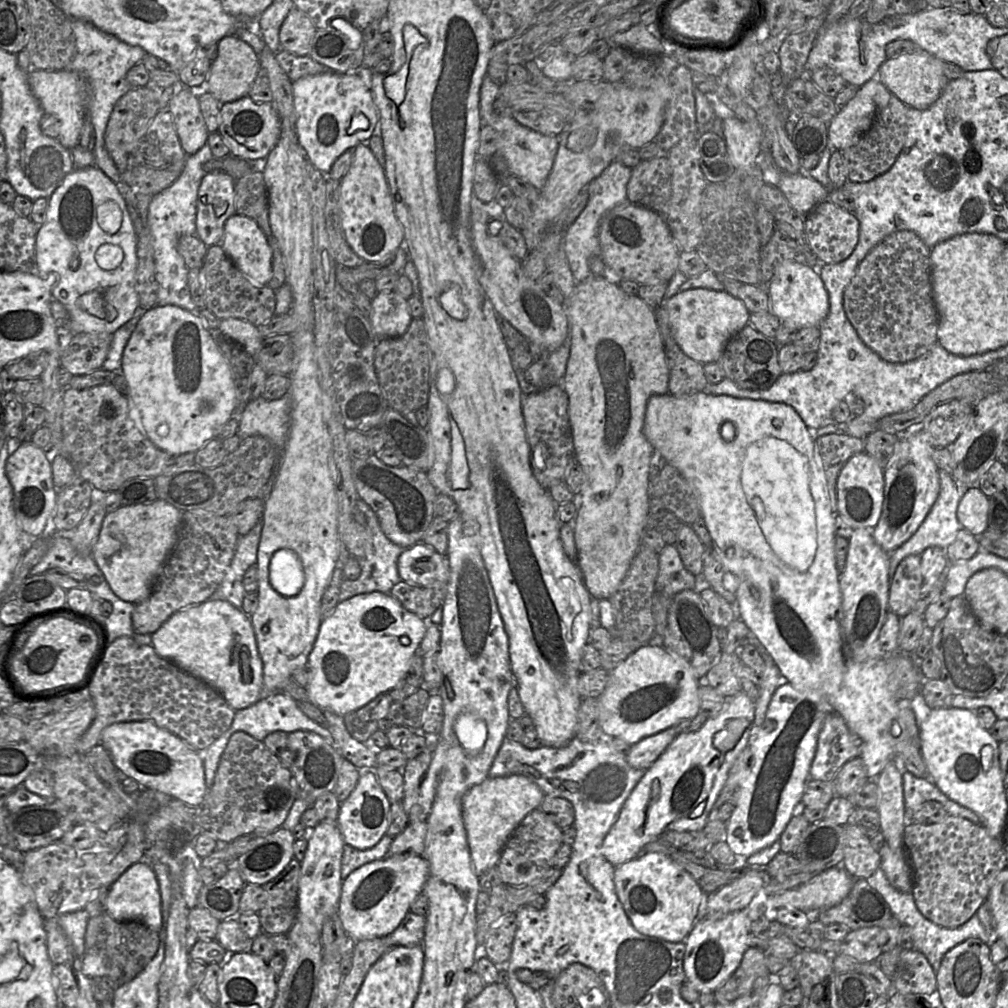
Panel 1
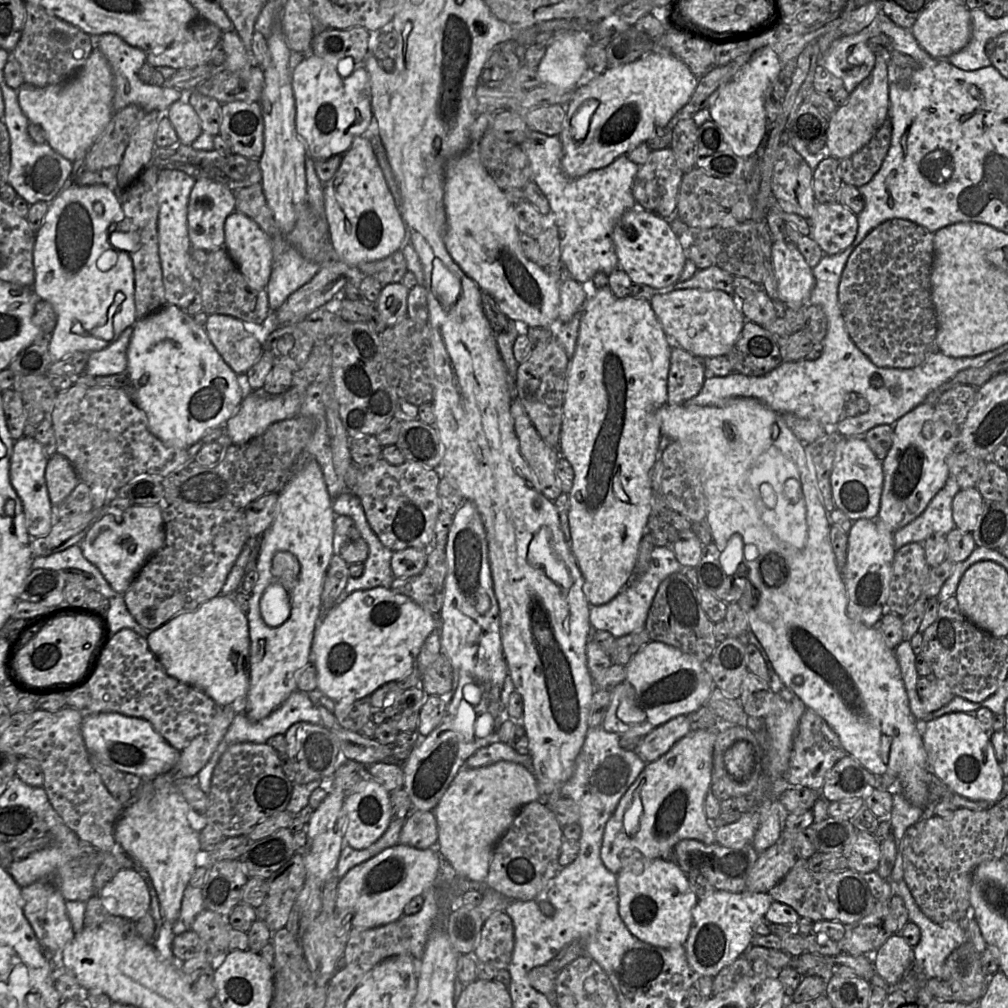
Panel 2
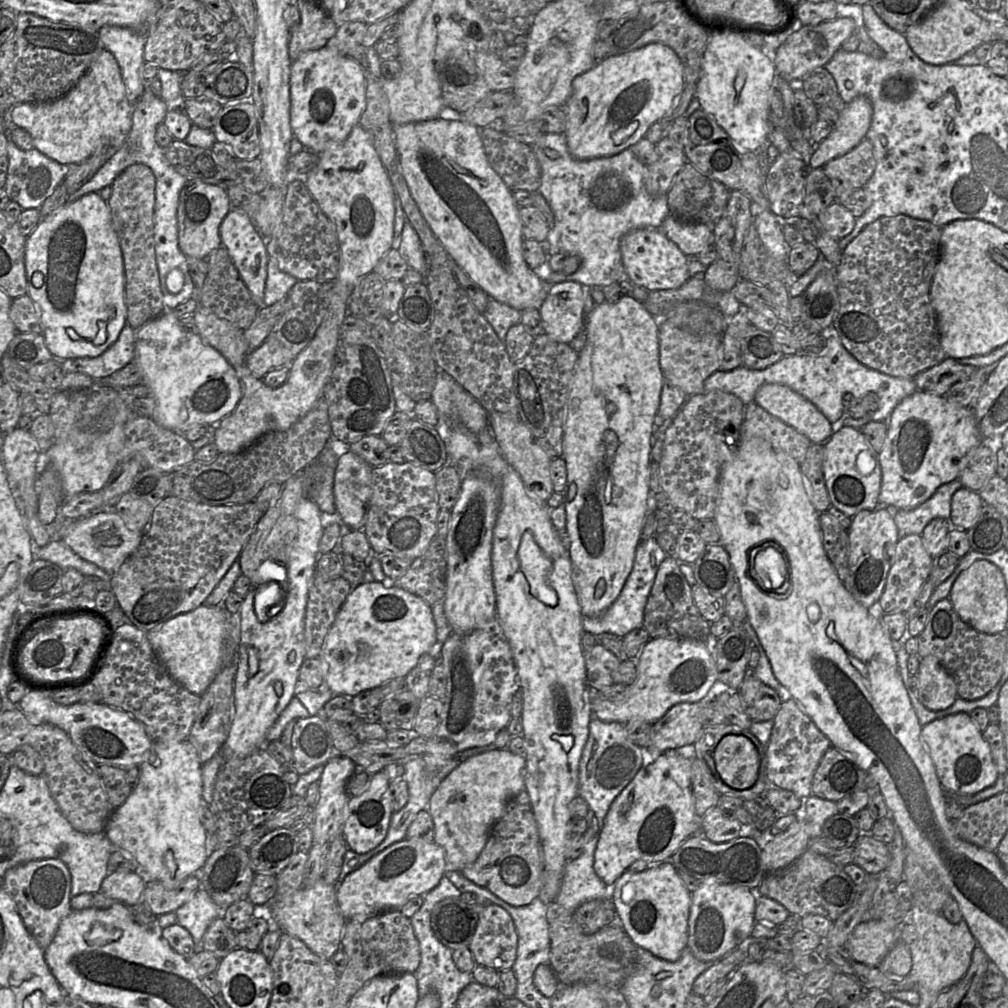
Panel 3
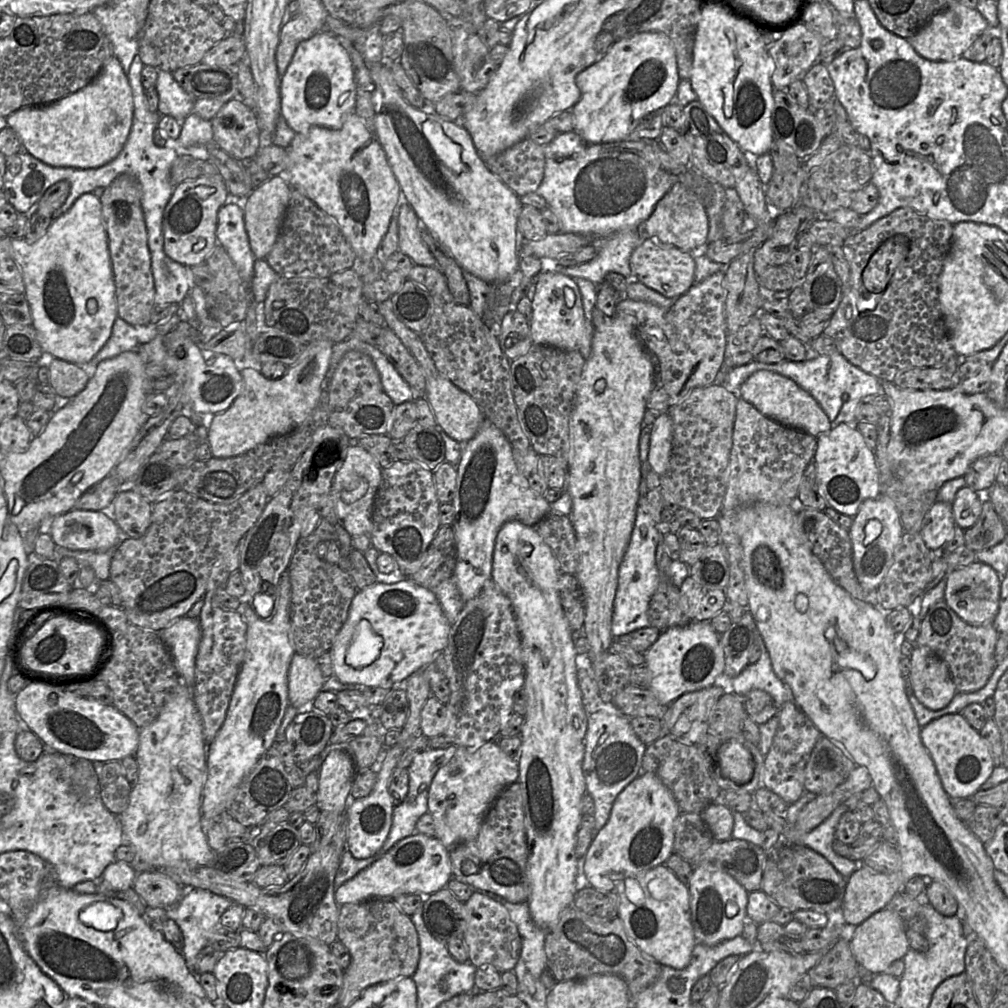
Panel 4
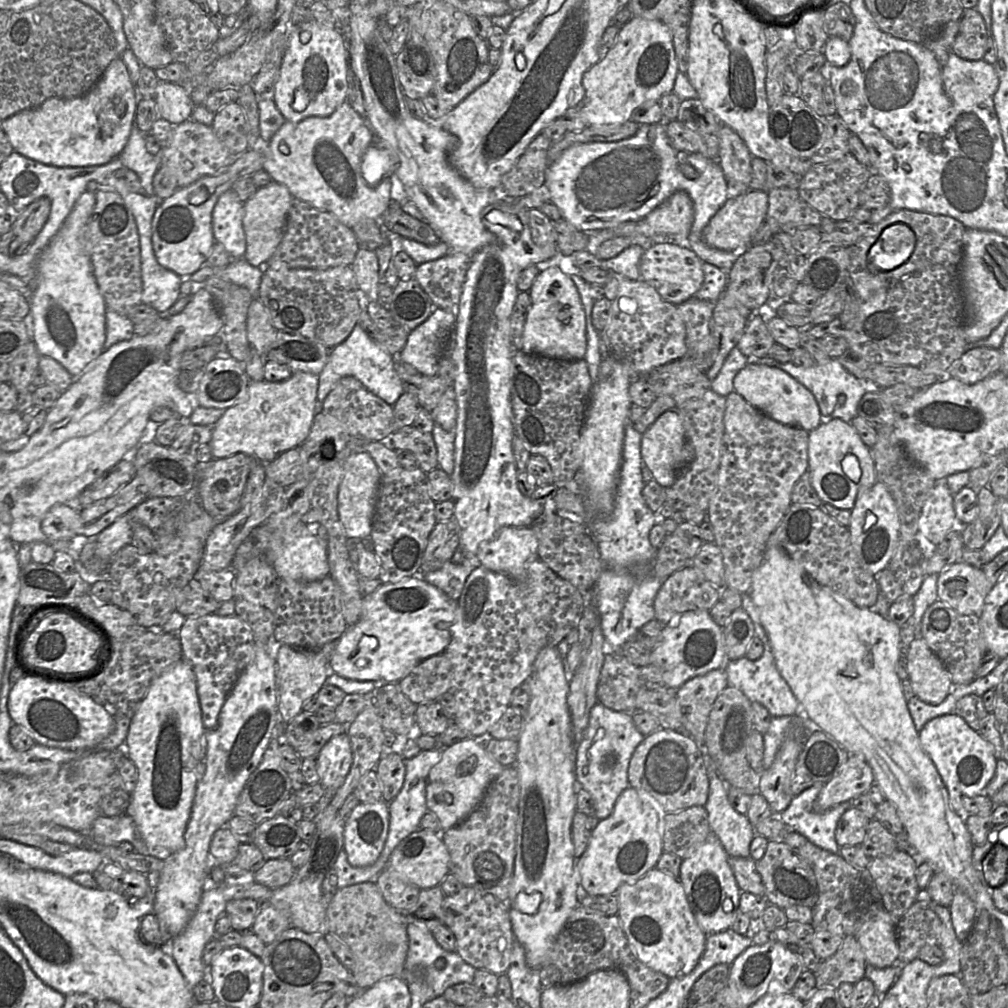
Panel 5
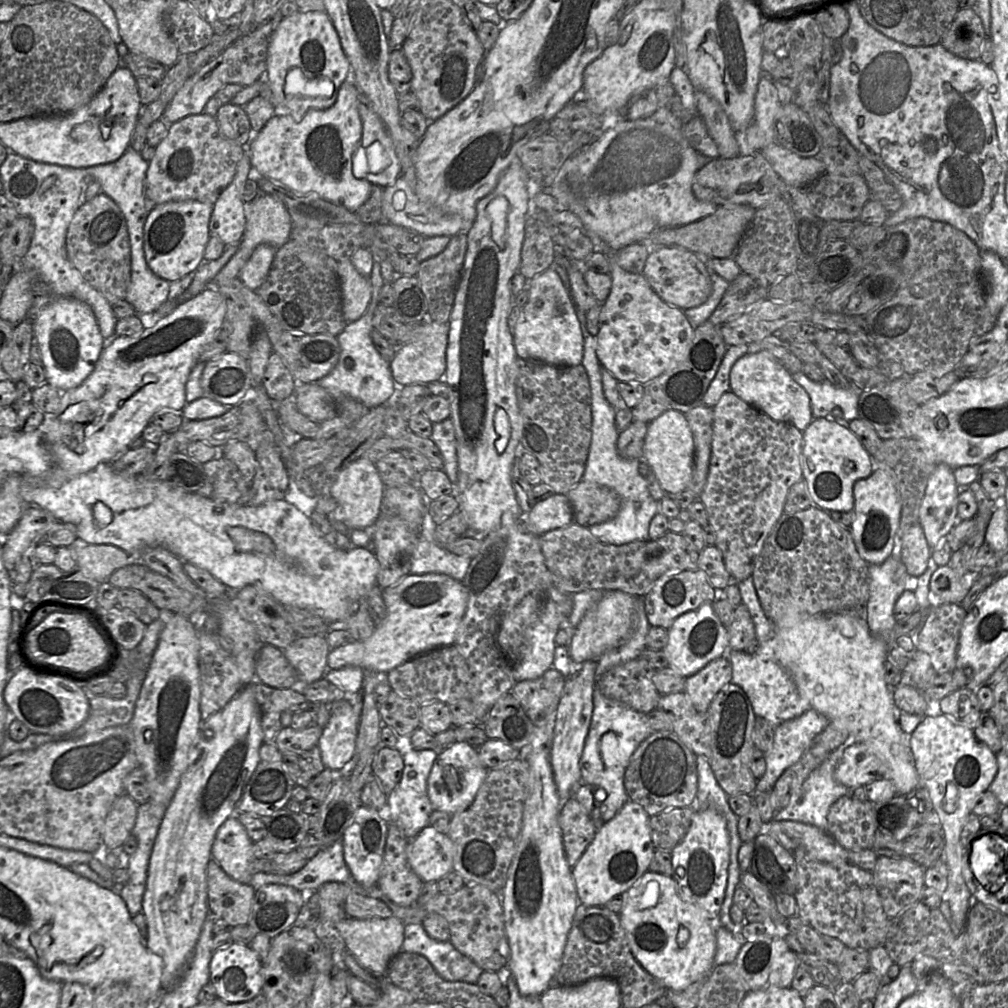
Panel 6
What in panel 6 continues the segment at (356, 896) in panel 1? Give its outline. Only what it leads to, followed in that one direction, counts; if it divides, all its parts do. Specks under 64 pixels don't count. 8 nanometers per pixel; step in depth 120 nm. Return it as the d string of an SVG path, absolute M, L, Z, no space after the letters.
M429 824L407 845L409 864L423 882L438 882L451 872L453 854L454 845L449 836Z

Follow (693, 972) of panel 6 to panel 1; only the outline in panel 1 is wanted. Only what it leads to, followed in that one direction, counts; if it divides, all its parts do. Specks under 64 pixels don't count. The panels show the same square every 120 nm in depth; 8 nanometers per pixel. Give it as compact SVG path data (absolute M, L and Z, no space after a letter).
M640 853L615 867L614 885L632 926L646 936L673 943L685 942L696 922L706 915L708 895L690 873L662 853Z

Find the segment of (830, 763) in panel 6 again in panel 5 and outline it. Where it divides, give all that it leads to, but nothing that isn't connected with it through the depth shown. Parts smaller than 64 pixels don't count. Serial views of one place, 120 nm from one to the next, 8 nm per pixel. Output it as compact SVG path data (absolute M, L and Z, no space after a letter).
M816 783L794 796L779 818L813 844L837 854L840 847L835 840L835 829L841 815L851 807L851 801L842 802L821 813L815 812L813 804L823 786L824 783Z

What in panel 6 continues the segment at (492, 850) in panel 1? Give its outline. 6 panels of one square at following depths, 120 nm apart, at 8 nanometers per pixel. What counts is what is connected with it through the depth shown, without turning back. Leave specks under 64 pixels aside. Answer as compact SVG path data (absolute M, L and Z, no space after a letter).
M455 742L442 750L435 759L427 780L428 797L433 809L453 815L470 806L488 770L479 760L477 748L465 742Z

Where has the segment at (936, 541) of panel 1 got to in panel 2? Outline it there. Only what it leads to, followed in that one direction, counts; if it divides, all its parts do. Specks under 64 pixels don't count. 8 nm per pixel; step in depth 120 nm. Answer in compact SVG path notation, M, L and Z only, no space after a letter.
M953 477L933 497L926 509L913 521L894 532L894 545L898 550L911 542L922 543L933 534L947 535L956 525L952 503L961 487Z

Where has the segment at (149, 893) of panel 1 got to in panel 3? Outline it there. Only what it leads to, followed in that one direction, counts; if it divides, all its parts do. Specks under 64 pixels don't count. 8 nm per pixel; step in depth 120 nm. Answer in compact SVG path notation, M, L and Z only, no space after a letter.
M118 869L104 878L100 891L113 899L121 900L123 904L134 905L143 899L145 885L144 880L136 872Z

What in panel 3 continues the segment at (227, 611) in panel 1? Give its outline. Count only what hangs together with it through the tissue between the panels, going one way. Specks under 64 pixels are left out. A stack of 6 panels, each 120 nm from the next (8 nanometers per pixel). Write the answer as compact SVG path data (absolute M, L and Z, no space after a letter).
M202 604L147 632L148 640L169 675L190 692L202 695L226 662L228 613L222 606Z

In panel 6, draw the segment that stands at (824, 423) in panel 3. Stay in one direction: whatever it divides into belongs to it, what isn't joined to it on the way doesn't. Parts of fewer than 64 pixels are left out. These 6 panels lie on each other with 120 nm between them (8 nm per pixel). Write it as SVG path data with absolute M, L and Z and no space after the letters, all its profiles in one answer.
M768 351L747 353L739 358L730 371L730 391L773 420L790 423L803 432L814 419L811 400L779 359Z

